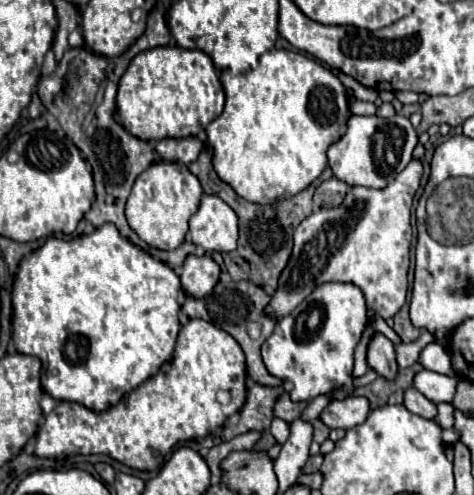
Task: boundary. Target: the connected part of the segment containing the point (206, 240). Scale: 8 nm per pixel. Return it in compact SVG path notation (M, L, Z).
M203 195L199 211L189 219L195 245L211 251L233 251L237 247L237 213L217 195Z

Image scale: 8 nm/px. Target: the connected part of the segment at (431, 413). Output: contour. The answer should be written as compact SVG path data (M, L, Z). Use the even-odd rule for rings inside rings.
M415 387L405 389L405 407L411 413L421 415L425 419L435 419L435 415L437 415L435 403L431 403L427 397L423 397L423 393L419 393Z

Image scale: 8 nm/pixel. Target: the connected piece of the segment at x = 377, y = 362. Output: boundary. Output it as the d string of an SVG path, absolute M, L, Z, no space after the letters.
M373 333L367 347L367 363L371 369L375 369L379 375L387 379L395 377L397 373L395 349L393 349L393 343L383 333Z

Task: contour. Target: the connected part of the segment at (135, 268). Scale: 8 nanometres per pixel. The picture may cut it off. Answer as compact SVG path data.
M103 225L95 229L95 233L79 235L71 241L49 237L45 245L41 245L31 255L23 257L23 261L19 263L19 271L13 283L13 343L19 353L35 355L41 359L43 363L41 385L49 395L53 395L57 401L75 401L93 411L103 411L113 403L117 403L125 393L129 393L131 389L139 387L143 381L153 377L159 371L159 367L171 359L175 339L179 333L179 301L177 301L179 289L181 283L175 271L169 265L163 265L163 261L155 261L149 253L143 253L143 249L139 249L137 245L131 245L131 241L119 235L115 225Z

